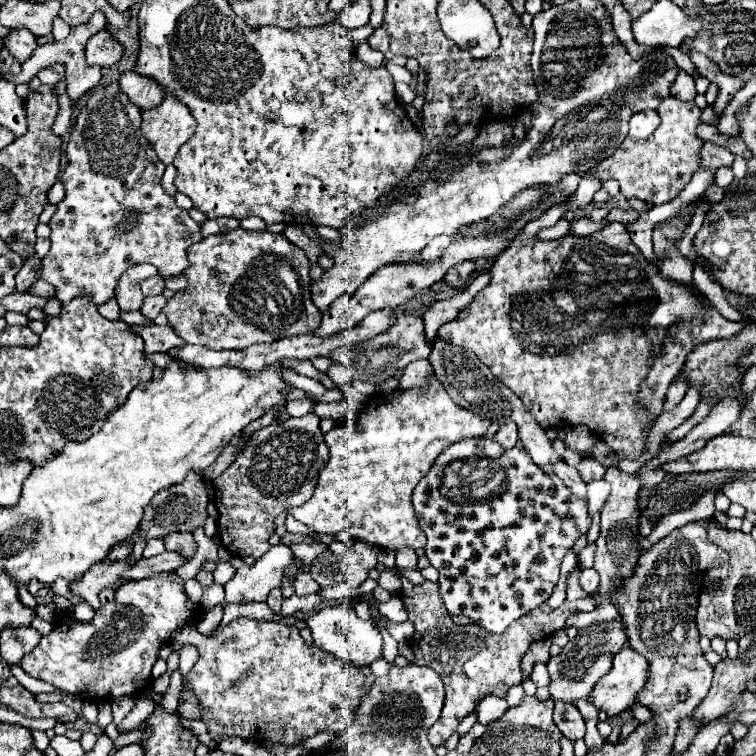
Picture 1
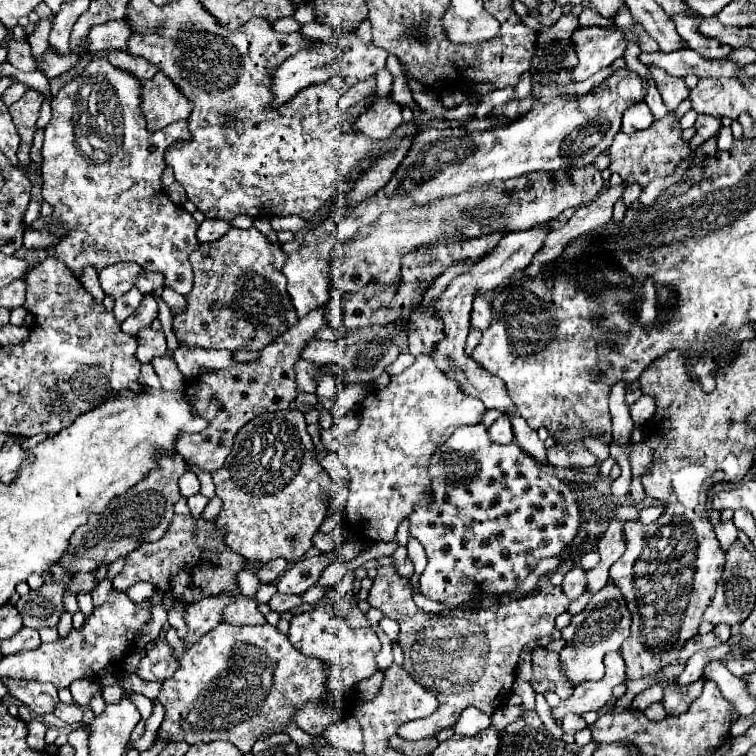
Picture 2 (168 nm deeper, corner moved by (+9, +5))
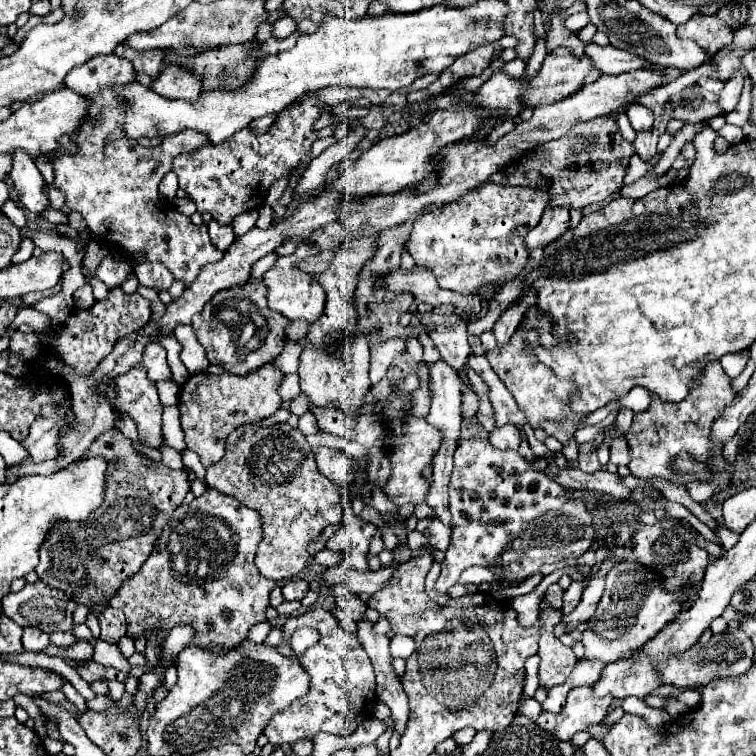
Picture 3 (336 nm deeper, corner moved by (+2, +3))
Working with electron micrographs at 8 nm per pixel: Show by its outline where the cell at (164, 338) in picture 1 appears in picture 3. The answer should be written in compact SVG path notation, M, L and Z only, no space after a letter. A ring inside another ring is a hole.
M150 341L144 349L142 363L148 371L148 379L160 381L160 379L170 379L170 367L166 363L166 349L158 341Z

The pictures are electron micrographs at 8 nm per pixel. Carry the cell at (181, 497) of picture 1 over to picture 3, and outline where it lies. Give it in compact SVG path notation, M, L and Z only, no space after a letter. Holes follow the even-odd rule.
M120 431L100 435L86 453L86 457L92 455L108 459L120 457L120 465L112 465L112 469L108 469L104 501L86 523L56 525L40 551L40 563L36 567L36 573L44 583L68 593L76 603L84 603L90 609L98 603L108 605L108 597L148 559L154 549L154 541L160 537L164 525L168 525L172 513L190 491L188 473L184 469L174 471L162 461L140 455L132 441Z

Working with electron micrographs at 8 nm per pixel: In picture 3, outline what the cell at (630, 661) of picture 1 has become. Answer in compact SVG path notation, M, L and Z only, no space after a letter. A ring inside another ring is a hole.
M594 685L574 687L568 693L566 705L560 713L542 711L536 721L540 727L554 733L560 741L570 741L572 735L584 731L586 725L600 723L608 713L610 703L612 703L612 695L606 697L594 695Z

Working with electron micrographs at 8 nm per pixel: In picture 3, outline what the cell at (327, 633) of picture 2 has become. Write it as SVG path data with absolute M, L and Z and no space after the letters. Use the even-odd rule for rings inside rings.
M316 607L302 615L290 617L284 623L284 641L278 647L280 653L286 657L292 657L290 637L298 627L314 627L320 631L320 641L304 651L300 657L300 663L310 673L310 693L302 697L300 701L294 701L288 709L276 713L272 721L268 723L264 735L272 745L286 745L294 743L296 739L312 739L316 733L326 731L340 737L348 737L354 733L354 729L372 717L372 707L376 701L376 683L374 683L374 671L368 661L368 655L364 649L360 649L360 643L354 635L346 633L334 613Z

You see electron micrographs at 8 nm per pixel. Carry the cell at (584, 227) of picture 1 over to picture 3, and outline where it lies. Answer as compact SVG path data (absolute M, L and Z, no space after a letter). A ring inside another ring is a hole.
M642 387L632 389L626 397L620 399L620 407L632 409L635 413L645 411L650 404L650 393Z

